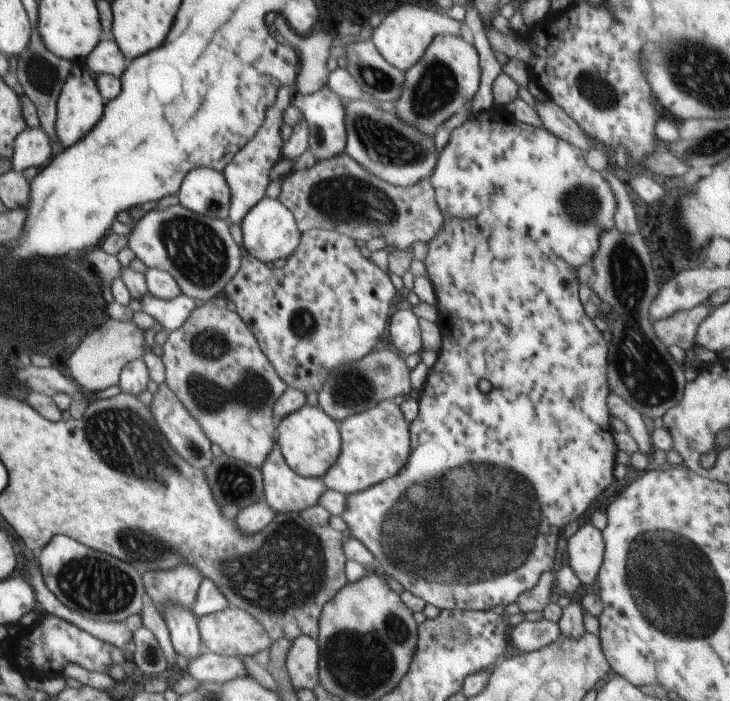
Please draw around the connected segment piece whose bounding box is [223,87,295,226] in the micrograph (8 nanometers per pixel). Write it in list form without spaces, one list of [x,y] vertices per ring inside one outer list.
[[[294,87],[280,88],[278,90],[278,98],[266,110],[266,118],[264,124],[260,126],[260,130],[256,132],[254,138],[232,158],[232,161],[223,170],[224,178],[231,194],[228,220],[232,224],[240,226],[244,216],[266,197],[265,193],[268,184],[271,182],[269,177],[270,171],[281,159],[284,145],[280,136],[280,130],[283,125],[282,114],[284,114],[284,110],[290,105],[290,102],[292,102],[294,91]]]

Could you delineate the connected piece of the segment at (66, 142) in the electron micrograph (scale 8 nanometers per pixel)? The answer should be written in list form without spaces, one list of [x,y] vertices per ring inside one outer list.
[[[72,62],[72,69],[60,92],[56,104],[56,134],[63,149],[70,148],[78,143],[78,140],[85,139],[97,127],[98,120],[103,118],[103,97],[100,96],[100,90],[96,88],[96,82],[90,72],[89,68],[86,68],[86,62]]]

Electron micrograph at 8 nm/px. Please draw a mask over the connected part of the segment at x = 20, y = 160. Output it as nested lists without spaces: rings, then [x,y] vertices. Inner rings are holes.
[[[27,127],[14,141],[10,171],[22,173],[30,167],[48,165],[52,159],[52,144],[50,142],[51,139],[41,127]]]

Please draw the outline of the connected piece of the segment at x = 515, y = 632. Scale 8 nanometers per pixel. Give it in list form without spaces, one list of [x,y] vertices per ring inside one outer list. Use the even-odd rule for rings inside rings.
[[[543,618],[536,622],[520,622],[510,628],[507,639],[509,646],[527,653],[552,644],[560,635],[559,623]]]

